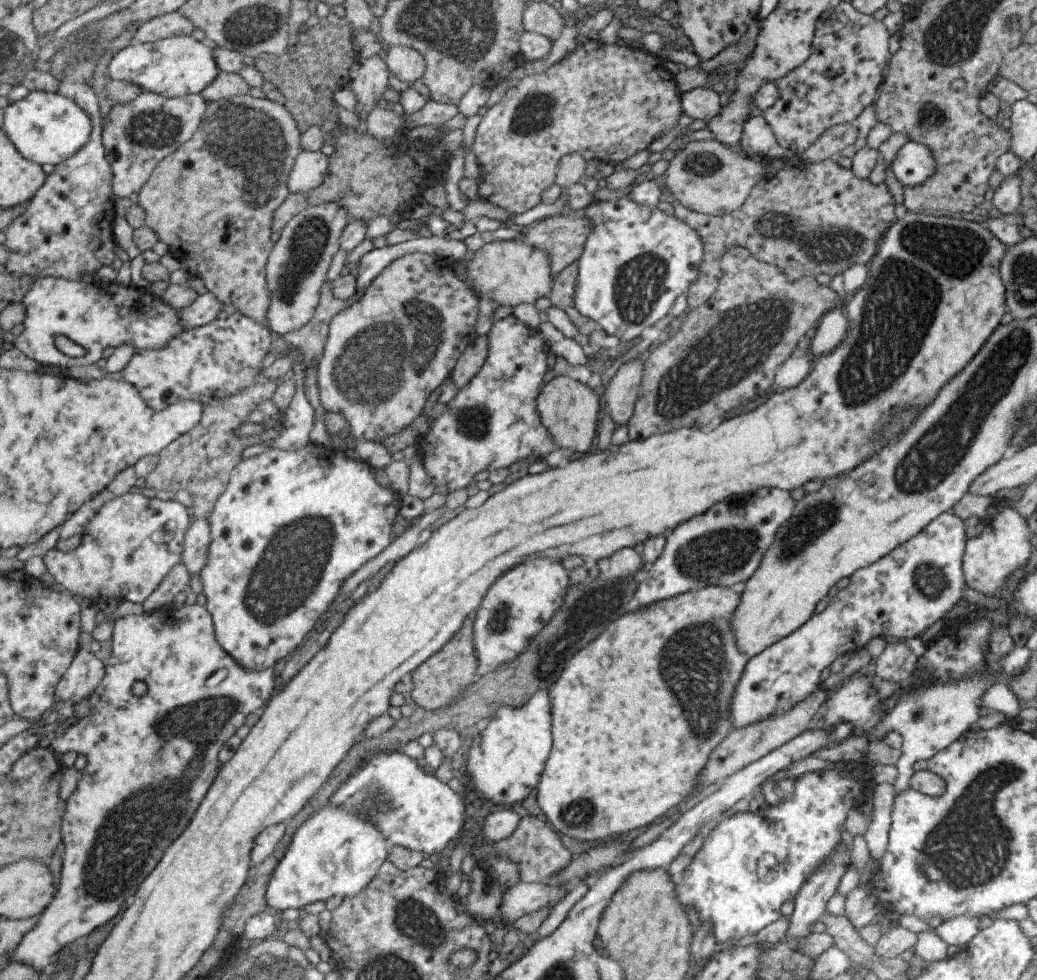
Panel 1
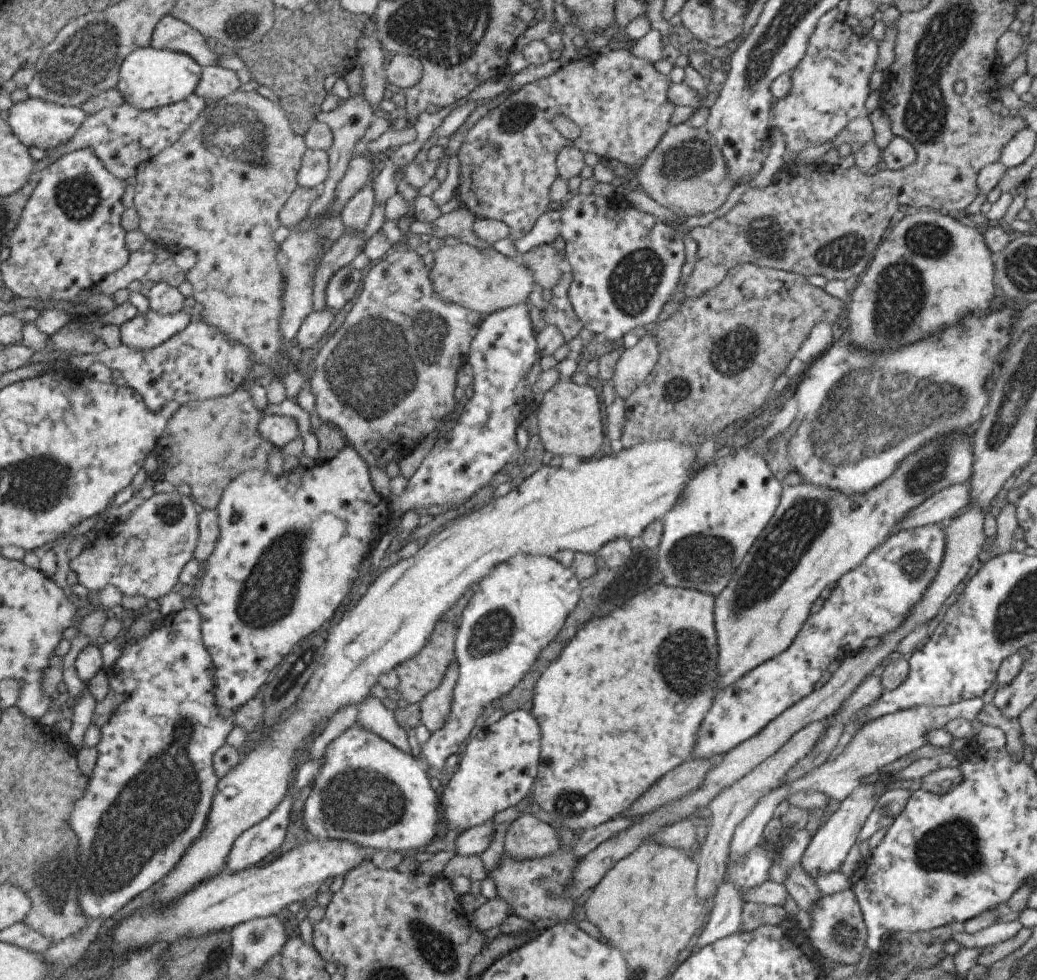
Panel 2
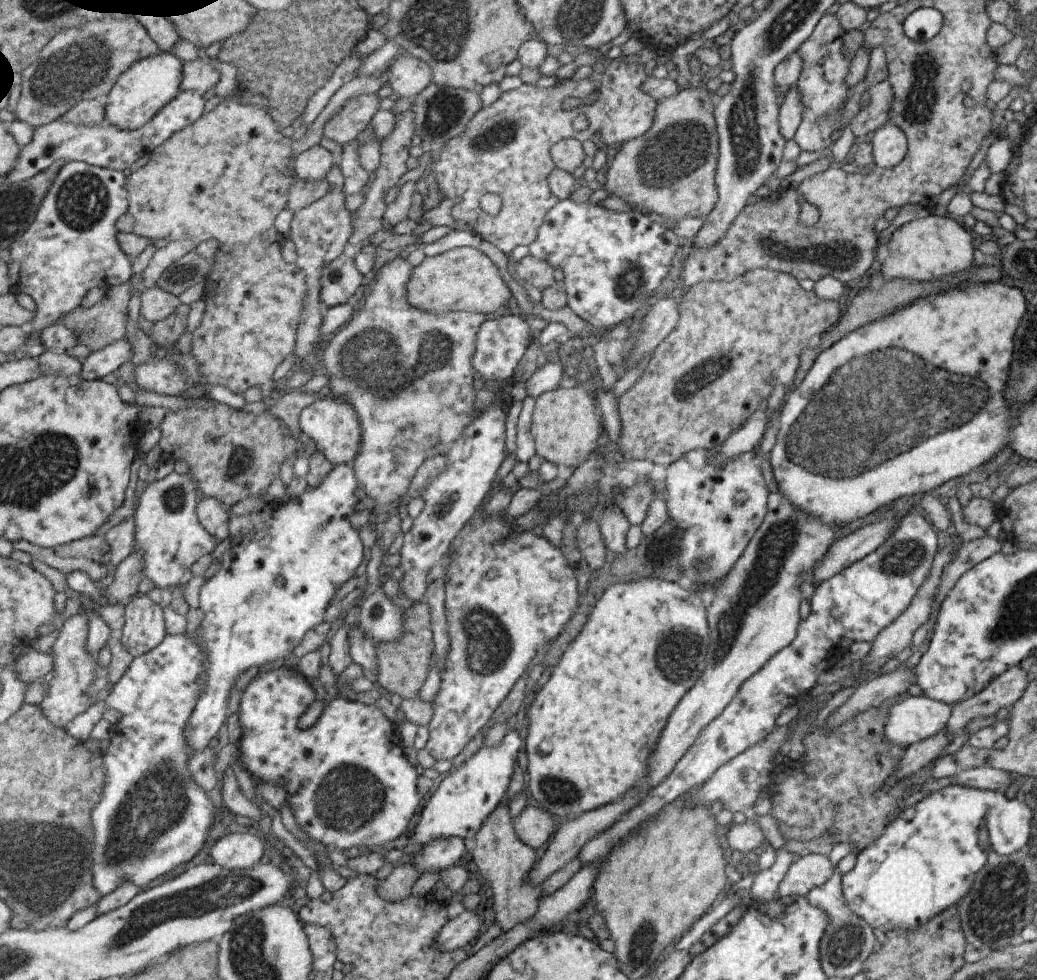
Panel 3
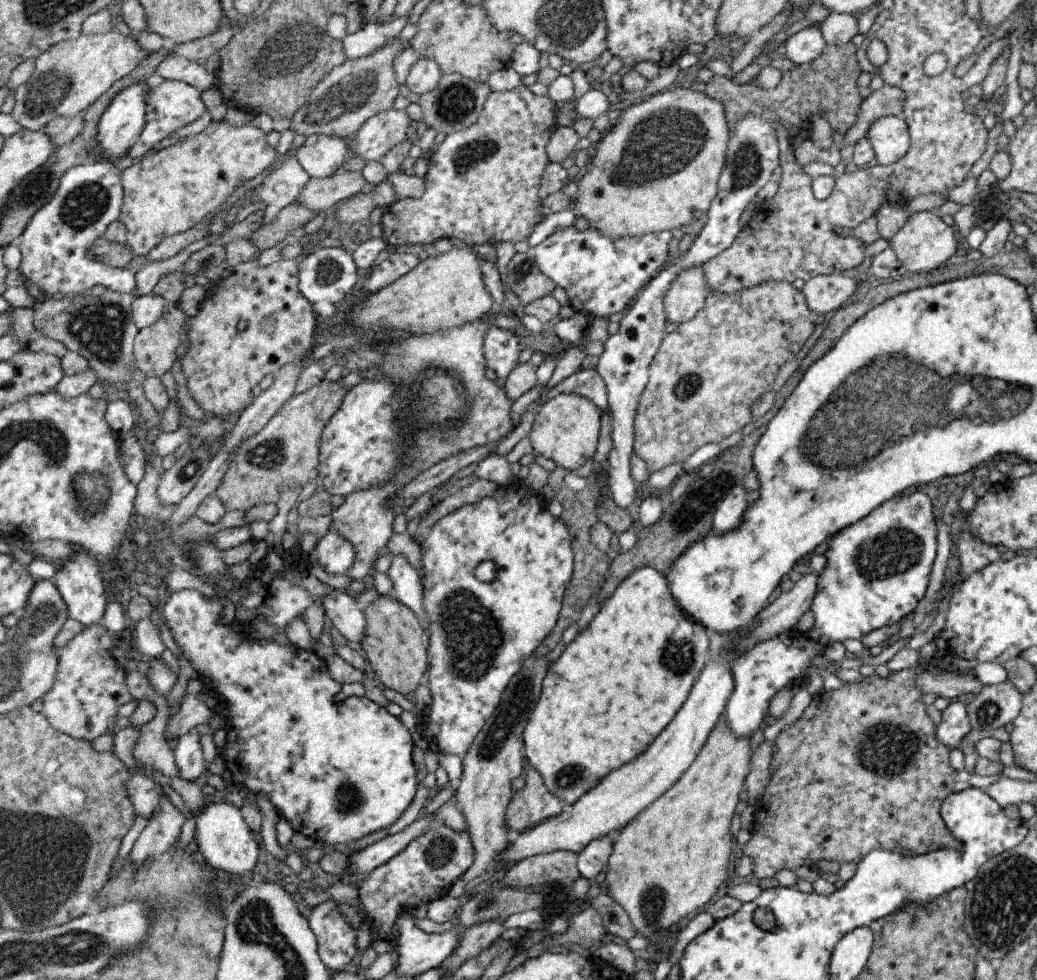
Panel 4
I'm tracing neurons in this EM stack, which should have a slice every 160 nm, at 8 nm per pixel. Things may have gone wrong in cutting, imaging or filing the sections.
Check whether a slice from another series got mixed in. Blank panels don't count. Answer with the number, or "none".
none

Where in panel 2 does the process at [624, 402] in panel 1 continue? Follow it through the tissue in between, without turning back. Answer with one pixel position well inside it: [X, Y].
[635, 363]

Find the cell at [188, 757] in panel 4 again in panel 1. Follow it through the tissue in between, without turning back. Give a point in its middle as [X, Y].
[292, 526]

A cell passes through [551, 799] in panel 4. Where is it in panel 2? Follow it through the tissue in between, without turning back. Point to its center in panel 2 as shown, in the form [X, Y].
[528, 838]

